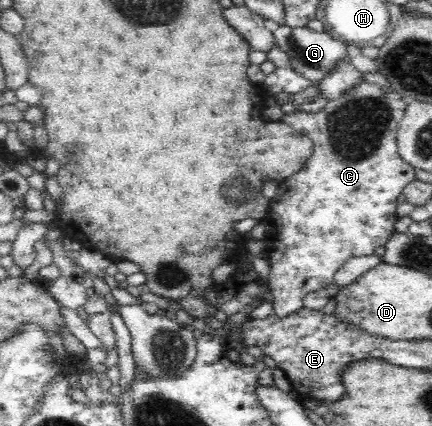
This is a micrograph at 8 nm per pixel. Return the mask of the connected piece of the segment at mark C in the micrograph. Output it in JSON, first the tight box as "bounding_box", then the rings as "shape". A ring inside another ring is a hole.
{"bounding_box":[262,82,416,315],"shape":[[[363,82],[329,101],[317,113],[295,110],[284,114],[280,120],[306,134],[314,144],[314,151],[301,171],[279,183],[276,195],[271,199],[270,211],[262,219],[266,225],[262,240],[266,244],[270,266],[268,284],[273,296],[274,314],[286,315],[304,308],[304,295],[336,282],[335,275],[347,259],[371,256],[374,249],[385,245],[396,232],[394,223],[399,218],[396,199],[416,181],[416,171],[398,155],[397,150],[397,131],[406,115],[406,107],[400,94],[394,91],[386,94],[380,86]]]}

